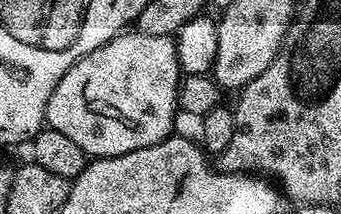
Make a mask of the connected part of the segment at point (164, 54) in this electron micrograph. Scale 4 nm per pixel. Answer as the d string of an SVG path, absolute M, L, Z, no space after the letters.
M124 31L65 71L49 95L46 124L73 139L91 159L153 147L172 136L175 113L180 112L180 84L174 36Z

